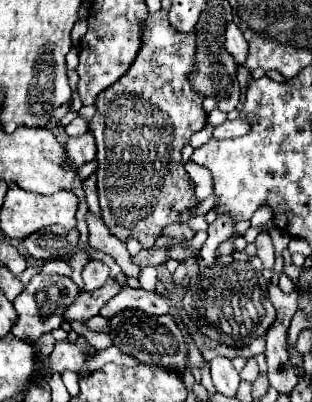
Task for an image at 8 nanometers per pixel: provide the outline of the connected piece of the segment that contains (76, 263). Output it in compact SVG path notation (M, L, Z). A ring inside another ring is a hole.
M75 254L71 260L69 260L69 266L73 268L73 274L71 274L71 280L77 284L77 288L79 288L79 292L83 292L83 280L81 280L81 270L83 270L83 266L87 264L87 260L89 260L91 256L89 254Z

